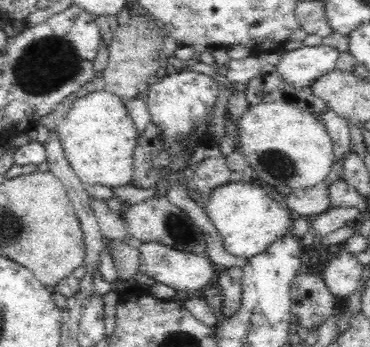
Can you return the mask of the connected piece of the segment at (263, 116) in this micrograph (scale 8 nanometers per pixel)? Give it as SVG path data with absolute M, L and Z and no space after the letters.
M278 100L251 105L236 123L239 128L239 135L236 137L241 143L241 149L238 150L243 152L246 157L246 165L250 166L262 181L275 188L286 186L286 188L303 189L320 184L330 174L332 164L334 164L332 137L328 134L326 125L318 119L317 115L306 112L296 105Z

